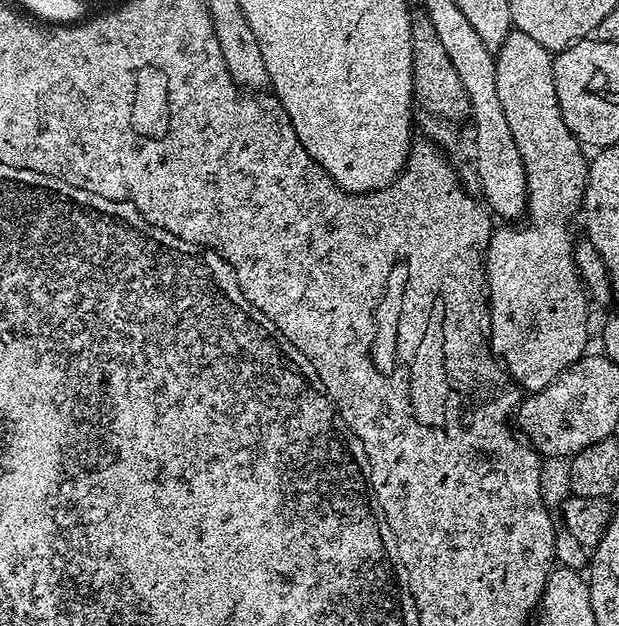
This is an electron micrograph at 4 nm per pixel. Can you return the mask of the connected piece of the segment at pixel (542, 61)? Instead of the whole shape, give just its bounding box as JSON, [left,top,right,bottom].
[485,28,589,394]

